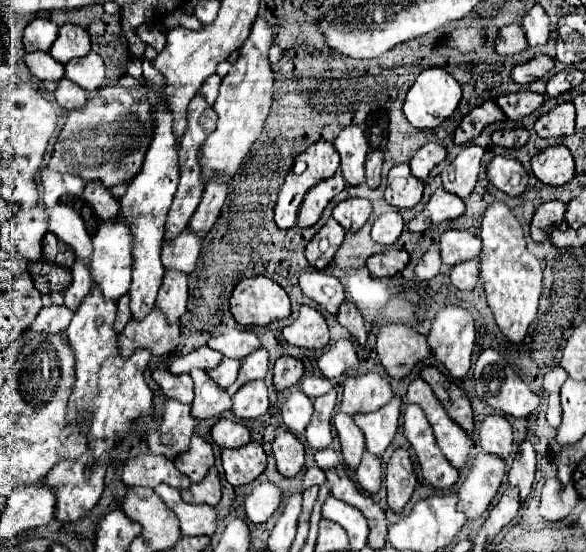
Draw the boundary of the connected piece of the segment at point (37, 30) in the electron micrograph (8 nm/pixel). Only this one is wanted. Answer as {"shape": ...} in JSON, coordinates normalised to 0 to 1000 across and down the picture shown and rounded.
{"shape":[[[60,33],[46,43],[39,58],[39,80],[46,94],[84,94],[87,80],[97,72],[97,43],[80,33]]]}

